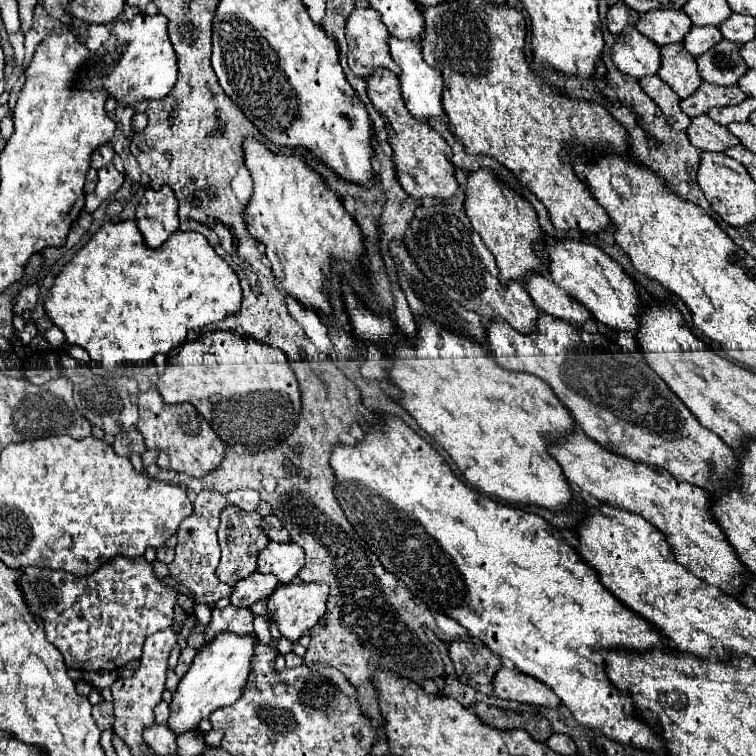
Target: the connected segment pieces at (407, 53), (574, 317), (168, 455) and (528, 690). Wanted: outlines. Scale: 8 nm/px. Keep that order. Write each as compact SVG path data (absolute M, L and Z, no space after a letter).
M388 37L388 47L392 53L392 59L400 65L400 85L402 85L402 97L406 103L406 109L416 117L416 119L428 119L428 117L442 117L442 77L440 71L432 69L424 59L418 41L408 41L408 39L396 39Z
M528 275L528 279L524 279L524 287L528 289L534 305L544 313L550 313L572 325L582 325L586 319L590 319L590 311L586 311L584 305L572 299L546 275Z
M152 387L146 393L138 395L138 407L140 407L140 419L136 427L142 433L146 447L158 449L160 469L172 469L178 473L186 473L190 477L204 477L220 465L226 445L214 433L210 423L196 411L194 405L190 403L166 405L156 387Z
M500 667L496 671L494 681L494 695L502 699L522 701L538 707L558 707L560 699L554 695L552 689L548 689L542 681L520 673L518 669L506 669Z

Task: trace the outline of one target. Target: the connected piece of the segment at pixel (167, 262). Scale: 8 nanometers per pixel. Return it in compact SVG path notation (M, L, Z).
M128 219L128 221L120 221L120 223L104 223L98 233L72 257L70 263L66 263L62 267L62 271L56 275L54 279L54 285L50 287L46 299L44 299L44 311L46 315L50 317L50 321L62 329L64 333L64 339L68 345L78 345L82 349L88 351L90 359L96 361L98 365L102 365L104 369L108 371L114 371L120 363L124 361L130 361L130 363L148 363L152 361L152 357L156 353L170 353L172 349L178 349L184 341L186 341L186 335L188 331L196 331L200 327L206 327L210 323L216 323L216 321L224 321L228 313L234 313L240 309L240 303L242 303L242 289L240 289L240 281L236 277L236 273L232 271L232 267L214 253L214 249L210 247L210 243L206 241L204 235L200 233L184 233L184 231L176 231L170 235L170 239L166 239L164 245L156 247L156 249L150 249L144 241L142 241L142 235L140 235L140 229L136 225L134 219Z

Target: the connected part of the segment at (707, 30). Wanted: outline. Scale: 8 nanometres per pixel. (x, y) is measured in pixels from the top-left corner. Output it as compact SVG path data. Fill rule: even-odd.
M708 25L708 27L692 27L682 43L690 55L698 57L698 55L706 53L708 49L712 49L720 41L722 41L722 35L720 35L718 27Z

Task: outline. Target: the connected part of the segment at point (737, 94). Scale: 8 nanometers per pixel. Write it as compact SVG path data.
M702 83L696 93L680 101L680 109L688 117L698 117L702 113L708 113L712 107L724 107L724 105L738 105L746 99L742 89L738 85L730 87L718 87L710 83Z

